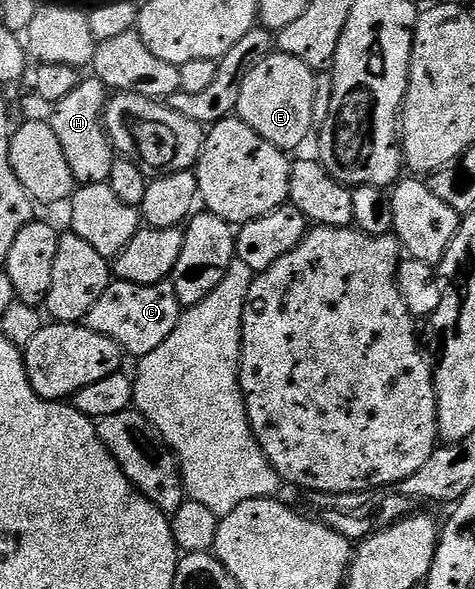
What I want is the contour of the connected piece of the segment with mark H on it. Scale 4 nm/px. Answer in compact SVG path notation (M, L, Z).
M95 77L81 78L78 89L74 93L66 93L62 101L51 108L50 122L58 142L62 144L62 153L66 153L66 161L70 165L70 173L76 178L77 184L107 183L112 163L118 156L104 130L104 108L110 98L108 88Z

